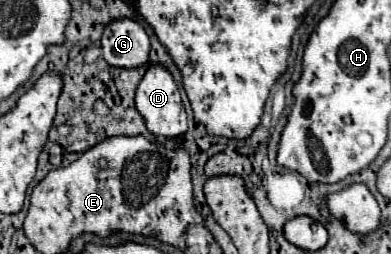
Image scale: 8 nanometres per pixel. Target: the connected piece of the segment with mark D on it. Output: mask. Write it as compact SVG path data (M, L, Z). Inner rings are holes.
M149 65L147 73L143 75L143 79L141 79L139 87L137 87L135 107L143 115L143 119L147 123L147 129L153 135L179 137L179 135L183 135L187 131L187 117L185 117L185 109L181 105L179 87L177 87L173 75L163 65Z

